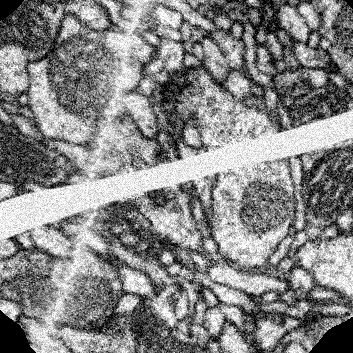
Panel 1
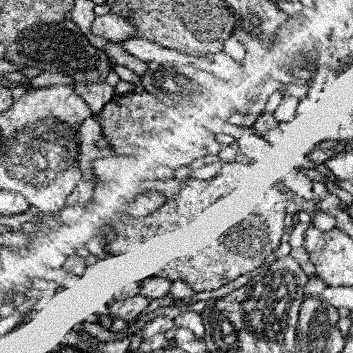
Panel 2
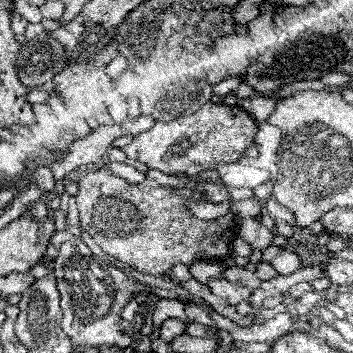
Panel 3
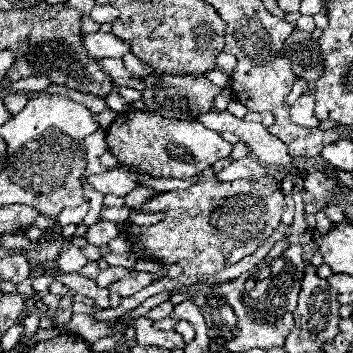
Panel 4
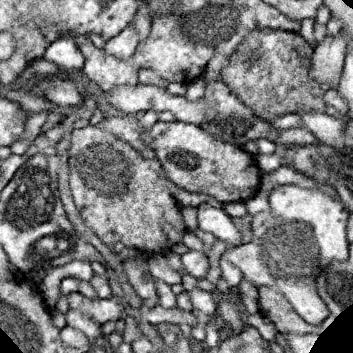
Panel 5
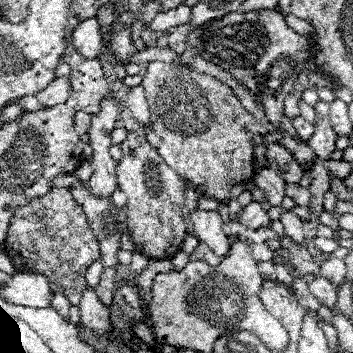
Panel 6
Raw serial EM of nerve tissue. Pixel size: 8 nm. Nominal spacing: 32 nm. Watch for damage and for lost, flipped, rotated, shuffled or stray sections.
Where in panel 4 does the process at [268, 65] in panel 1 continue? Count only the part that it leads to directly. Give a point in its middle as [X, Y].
[162, 311]

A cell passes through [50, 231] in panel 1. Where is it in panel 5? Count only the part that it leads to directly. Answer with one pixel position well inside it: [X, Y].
[329, 130]

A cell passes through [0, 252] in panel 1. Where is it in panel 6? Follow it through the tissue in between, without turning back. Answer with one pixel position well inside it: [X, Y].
[60, 302]

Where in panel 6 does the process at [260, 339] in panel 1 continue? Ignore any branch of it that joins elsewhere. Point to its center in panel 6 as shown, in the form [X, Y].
[87, 38]

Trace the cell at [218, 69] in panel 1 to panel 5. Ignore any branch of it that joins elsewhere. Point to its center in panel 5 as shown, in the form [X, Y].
[167, 300]

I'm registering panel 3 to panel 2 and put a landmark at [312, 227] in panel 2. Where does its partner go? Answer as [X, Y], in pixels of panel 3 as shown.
[49, 212]

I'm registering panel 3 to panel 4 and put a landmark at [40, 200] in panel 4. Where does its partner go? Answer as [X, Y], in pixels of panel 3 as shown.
[315, 201]

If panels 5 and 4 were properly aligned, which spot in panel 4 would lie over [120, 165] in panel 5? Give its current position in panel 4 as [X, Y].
[229, 202]

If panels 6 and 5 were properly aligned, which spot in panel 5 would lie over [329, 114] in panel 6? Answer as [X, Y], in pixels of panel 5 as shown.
[81, 309]

